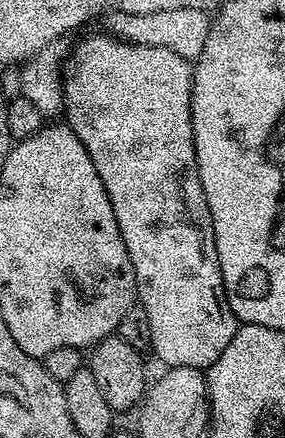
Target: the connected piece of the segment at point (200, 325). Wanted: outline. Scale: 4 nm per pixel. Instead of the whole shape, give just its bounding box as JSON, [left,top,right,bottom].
[62,35,238,371]

